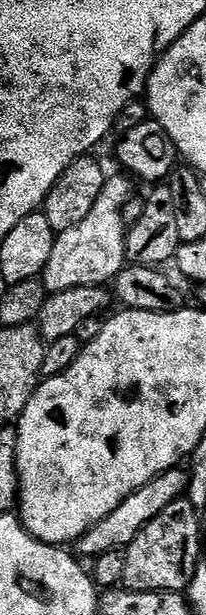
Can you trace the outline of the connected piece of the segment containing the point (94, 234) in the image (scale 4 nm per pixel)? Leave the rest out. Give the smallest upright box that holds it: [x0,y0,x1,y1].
[40,176,132,294]

